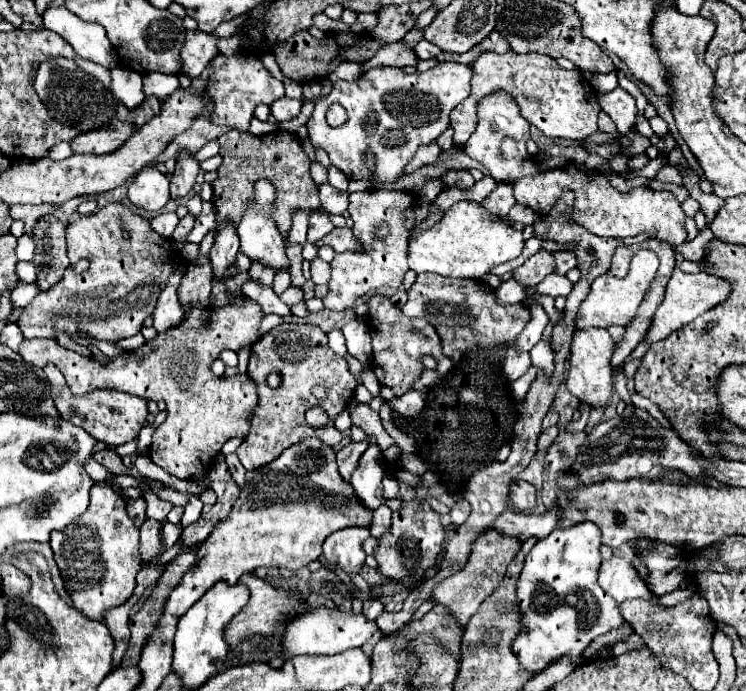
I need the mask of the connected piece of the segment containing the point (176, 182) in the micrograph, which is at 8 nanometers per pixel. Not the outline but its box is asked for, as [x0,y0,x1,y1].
[171,154,199,198]

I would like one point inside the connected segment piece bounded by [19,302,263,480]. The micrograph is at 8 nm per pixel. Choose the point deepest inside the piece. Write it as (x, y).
(203, 411)

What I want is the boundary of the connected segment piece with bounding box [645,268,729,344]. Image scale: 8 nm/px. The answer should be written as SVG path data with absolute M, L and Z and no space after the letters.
M675 268L671 278L669 278L669 284L665 288L665 298L663 298L661 306L655 310L655 314L651 318L645 340L649 344L665 340L671 332L679 330L681 326L687 326L697 316L701 316L703 312L713 308L713 304L717 304L719 300L725 300L725 296L729 296L729 284L725 284L725 280L717 280L717 278L713 278L713 276L705 274L705 272L685 274L679 268Z

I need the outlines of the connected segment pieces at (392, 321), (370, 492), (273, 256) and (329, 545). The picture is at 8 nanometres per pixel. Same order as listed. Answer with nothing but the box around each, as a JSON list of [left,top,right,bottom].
[[369,294,441,396],[349,446,385,510],[237,180,289,272],[323,528,369,574]]

